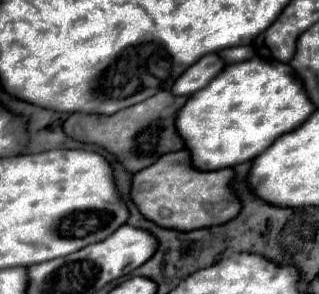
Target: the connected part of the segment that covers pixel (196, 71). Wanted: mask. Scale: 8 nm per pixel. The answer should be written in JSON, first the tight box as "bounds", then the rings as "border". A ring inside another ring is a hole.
{"bounds":[172,53,224,95],"border":[[[210,53],[208,57],[202,57],[176,79],[176,85],[172,85],[172,95],[192,95],[194,91],[206,87],[222,69],[224,61],[218,55]]]}

